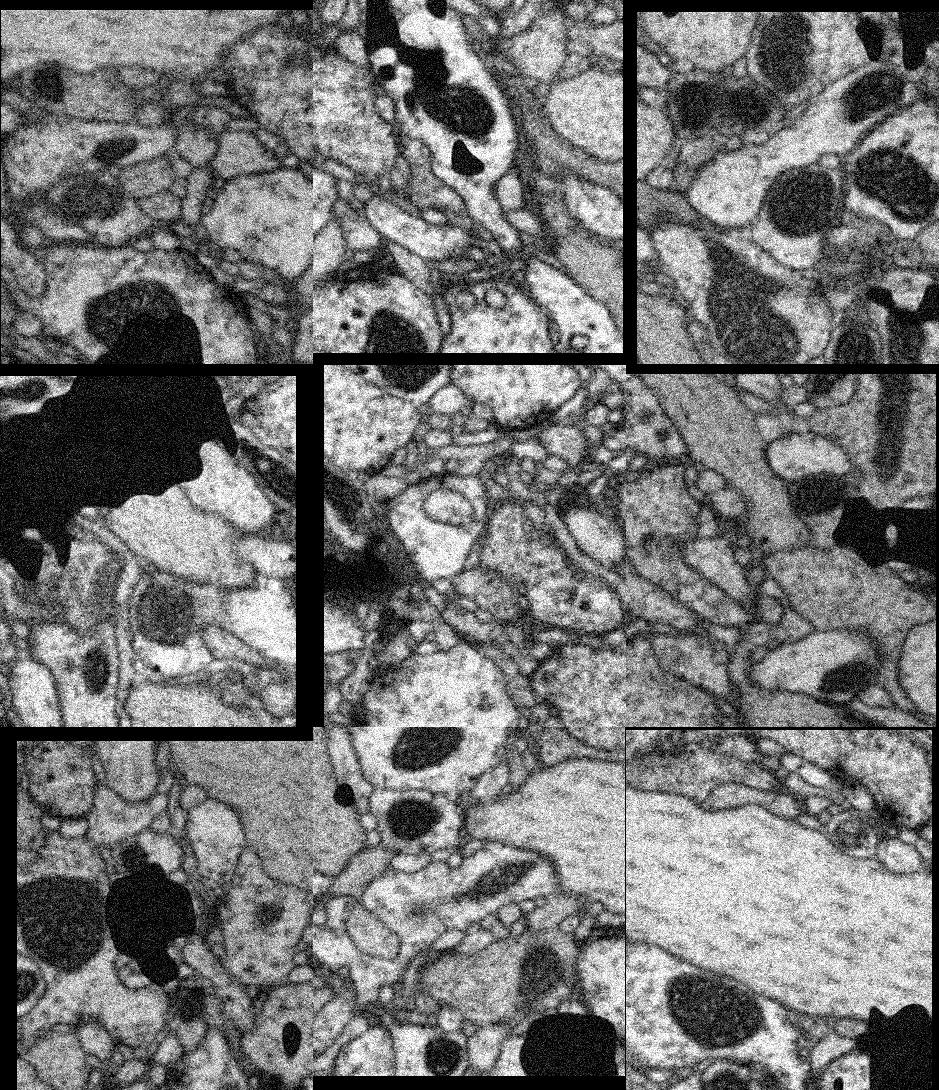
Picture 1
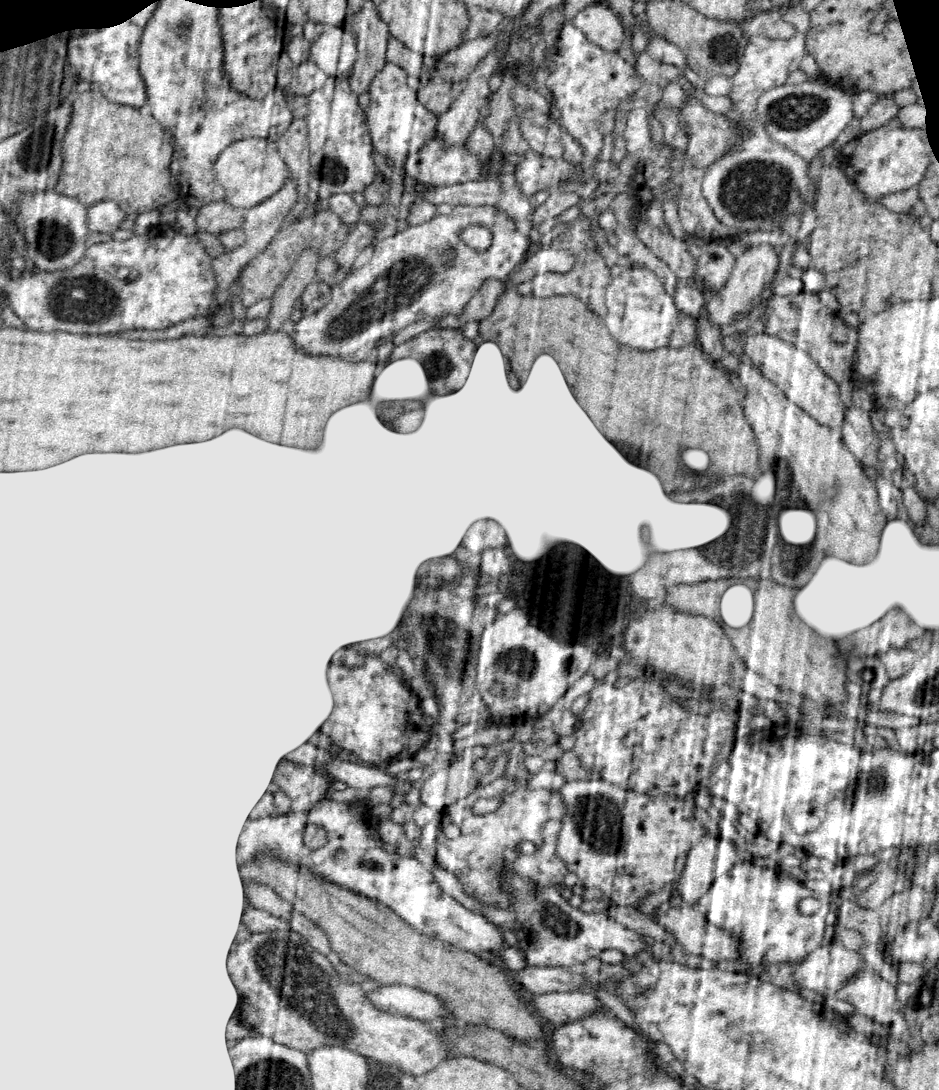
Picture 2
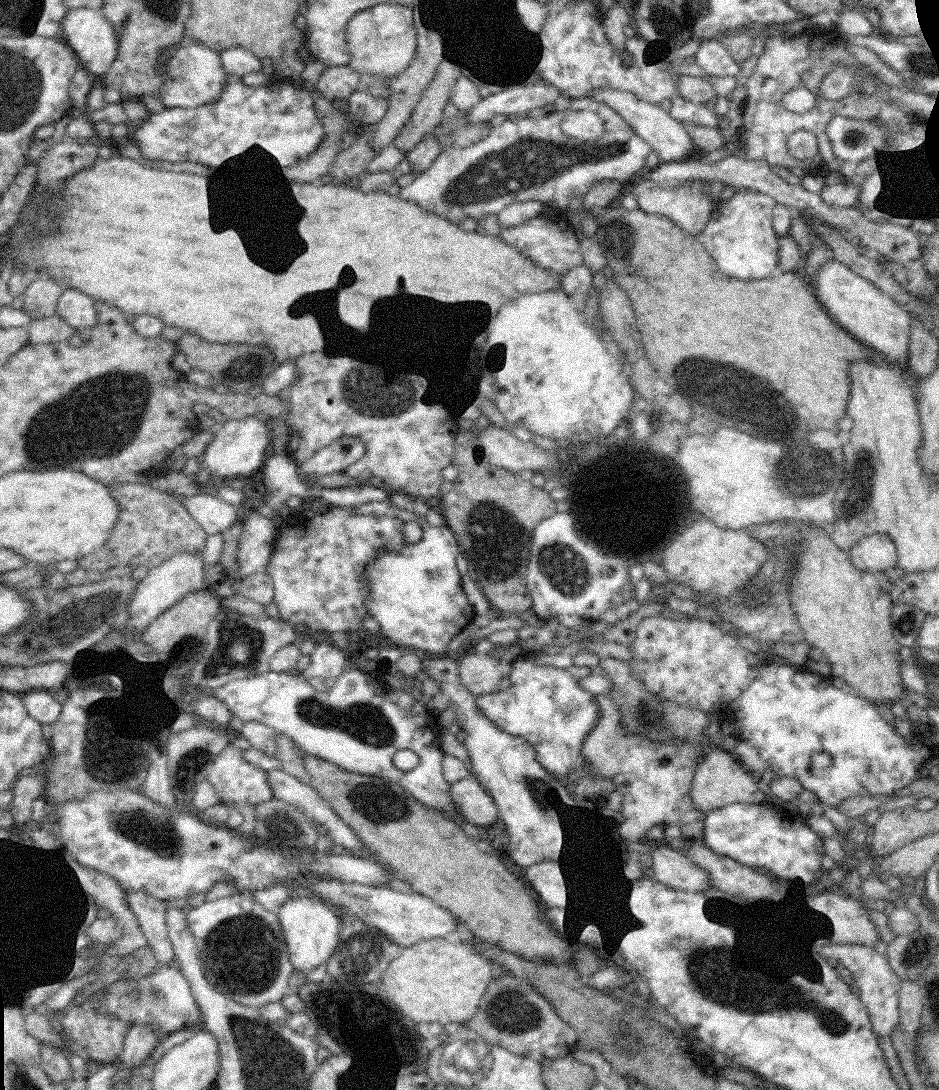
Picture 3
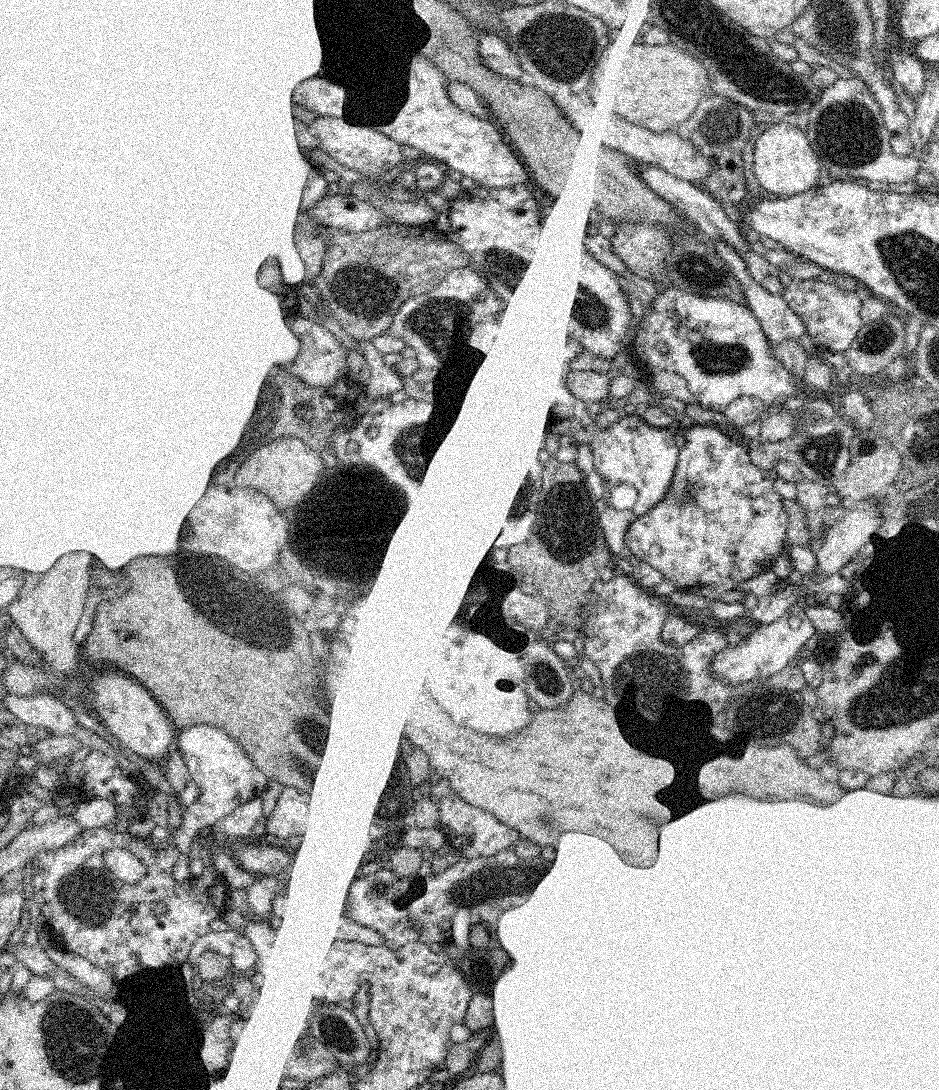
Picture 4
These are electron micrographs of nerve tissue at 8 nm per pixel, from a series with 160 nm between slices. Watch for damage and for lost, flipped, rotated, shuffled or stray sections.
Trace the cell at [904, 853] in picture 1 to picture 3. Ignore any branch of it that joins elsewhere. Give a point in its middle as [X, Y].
[39, 299]

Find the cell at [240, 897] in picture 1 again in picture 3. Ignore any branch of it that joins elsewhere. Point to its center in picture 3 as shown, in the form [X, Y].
[688, 206]

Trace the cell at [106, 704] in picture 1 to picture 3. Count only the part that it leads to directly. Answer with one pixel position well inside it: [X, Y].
[884, 490]

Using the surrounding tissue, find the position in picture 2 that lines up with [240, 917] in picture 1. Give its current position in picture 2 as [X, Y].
[592, 249]

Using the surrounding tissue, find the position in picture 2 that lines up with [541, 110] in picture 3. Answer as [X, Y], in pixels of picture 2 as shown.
[424, 218]

